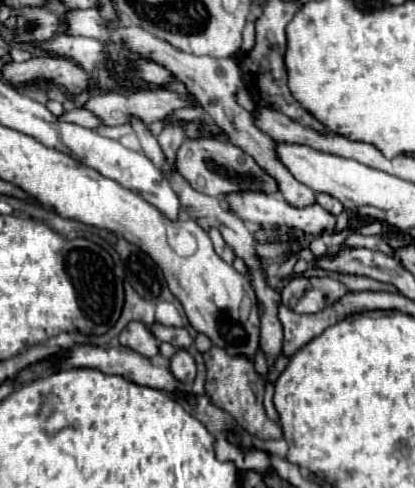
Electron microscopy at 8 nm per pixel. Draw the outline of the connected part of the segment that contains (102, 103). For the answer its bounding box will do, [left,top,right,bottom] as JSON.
[84,89,188,127]

